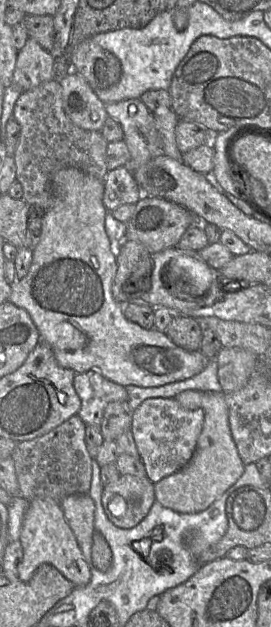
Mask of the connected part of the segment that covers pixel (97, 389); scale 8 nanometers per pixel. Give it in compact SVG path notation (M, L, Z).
M97 372L76 374L73 385L81 400L78 415L85 425L100 427L106 406L111 402L124 402L128 399L124 386L106 379Z

